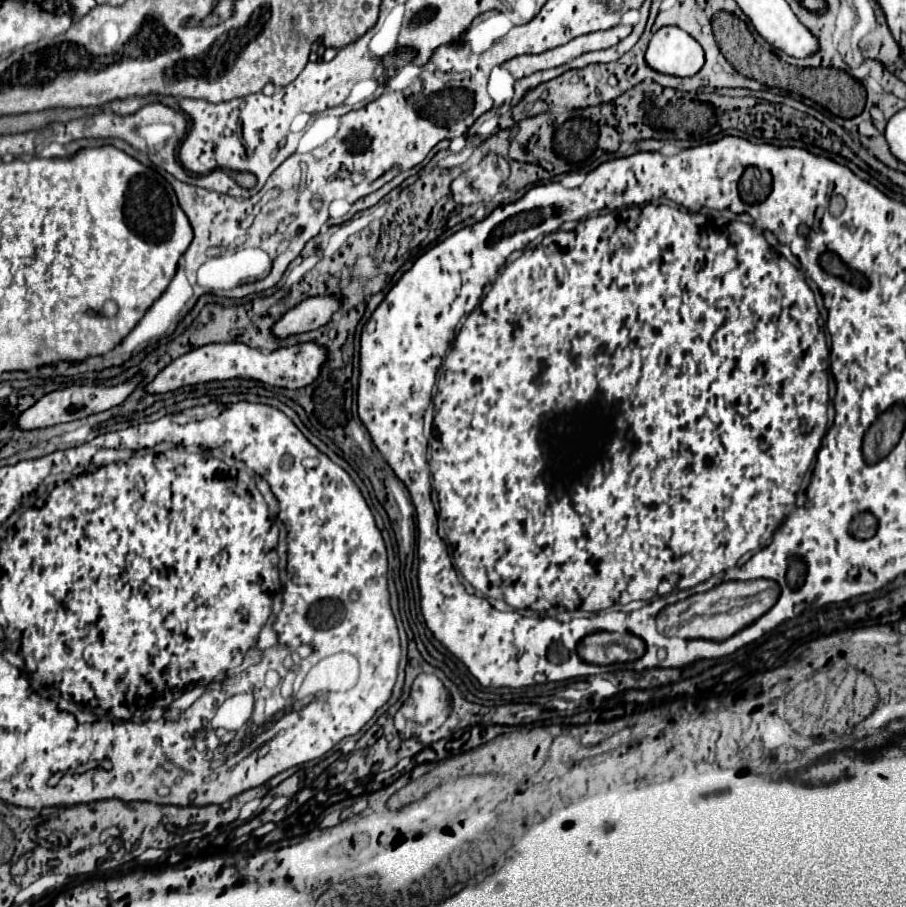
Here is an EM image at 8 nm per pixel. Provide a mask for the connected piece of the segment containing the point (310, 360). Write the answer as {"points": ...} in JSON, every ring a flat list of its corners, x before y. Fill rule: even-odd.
{"points":[[307,341,297,343,291,347,279,347,277,351,265,353,261,349,253,349,245,343,209,343,195,351,185,353,183,357,175,359,171,365,167,365,155,379,149,383,149,393,167,393,173,389,179,389,183,385,195,385,195,383,207,383,207,381,225,381,235,377,245,379,257,379,275,387,287,387,287,389,301,389,311,385,319,373,321,367,327,363,327,347]]}

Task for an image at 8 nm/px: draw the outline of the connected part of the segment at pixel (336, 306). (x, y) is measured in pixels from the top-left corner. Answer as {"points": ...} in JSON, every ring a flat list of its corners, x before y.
{"points":[[323,295,323,297,309,297,289,309,281,321,273,327,273,333,277,337,287,337,293,333,305,333,319,329,331,321,335,313,341,311,343,299,335,295]]}

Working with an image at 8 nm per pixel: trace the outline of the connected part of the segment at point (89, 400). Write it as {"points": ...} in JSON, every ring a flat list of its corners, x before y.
{"points":[[137,373,131,379,127,379,125,383,119,383,119,385,113,385,113,387,103,387,103,385,71,385,71,387,47,393,45,397,41,397,31,409,27,409,19,417,17,425,21,429,41,429,41,427,51,427,51,425,57,425,57,423,75,421,75,419,83,419,83,417,93,415,93,413,107,411,107,409,123,403,135,391,135,387,141,381,143,381,143,375]]}

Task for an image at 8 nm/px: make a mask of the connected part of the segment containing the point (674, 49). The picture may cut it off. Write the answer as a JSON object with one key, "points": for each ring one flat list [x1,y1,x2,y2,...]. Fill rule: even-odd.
{"points":[[661,27,649,41,645,61,651,69,675,77,693,77,705,61,701,45,679,27]]}

